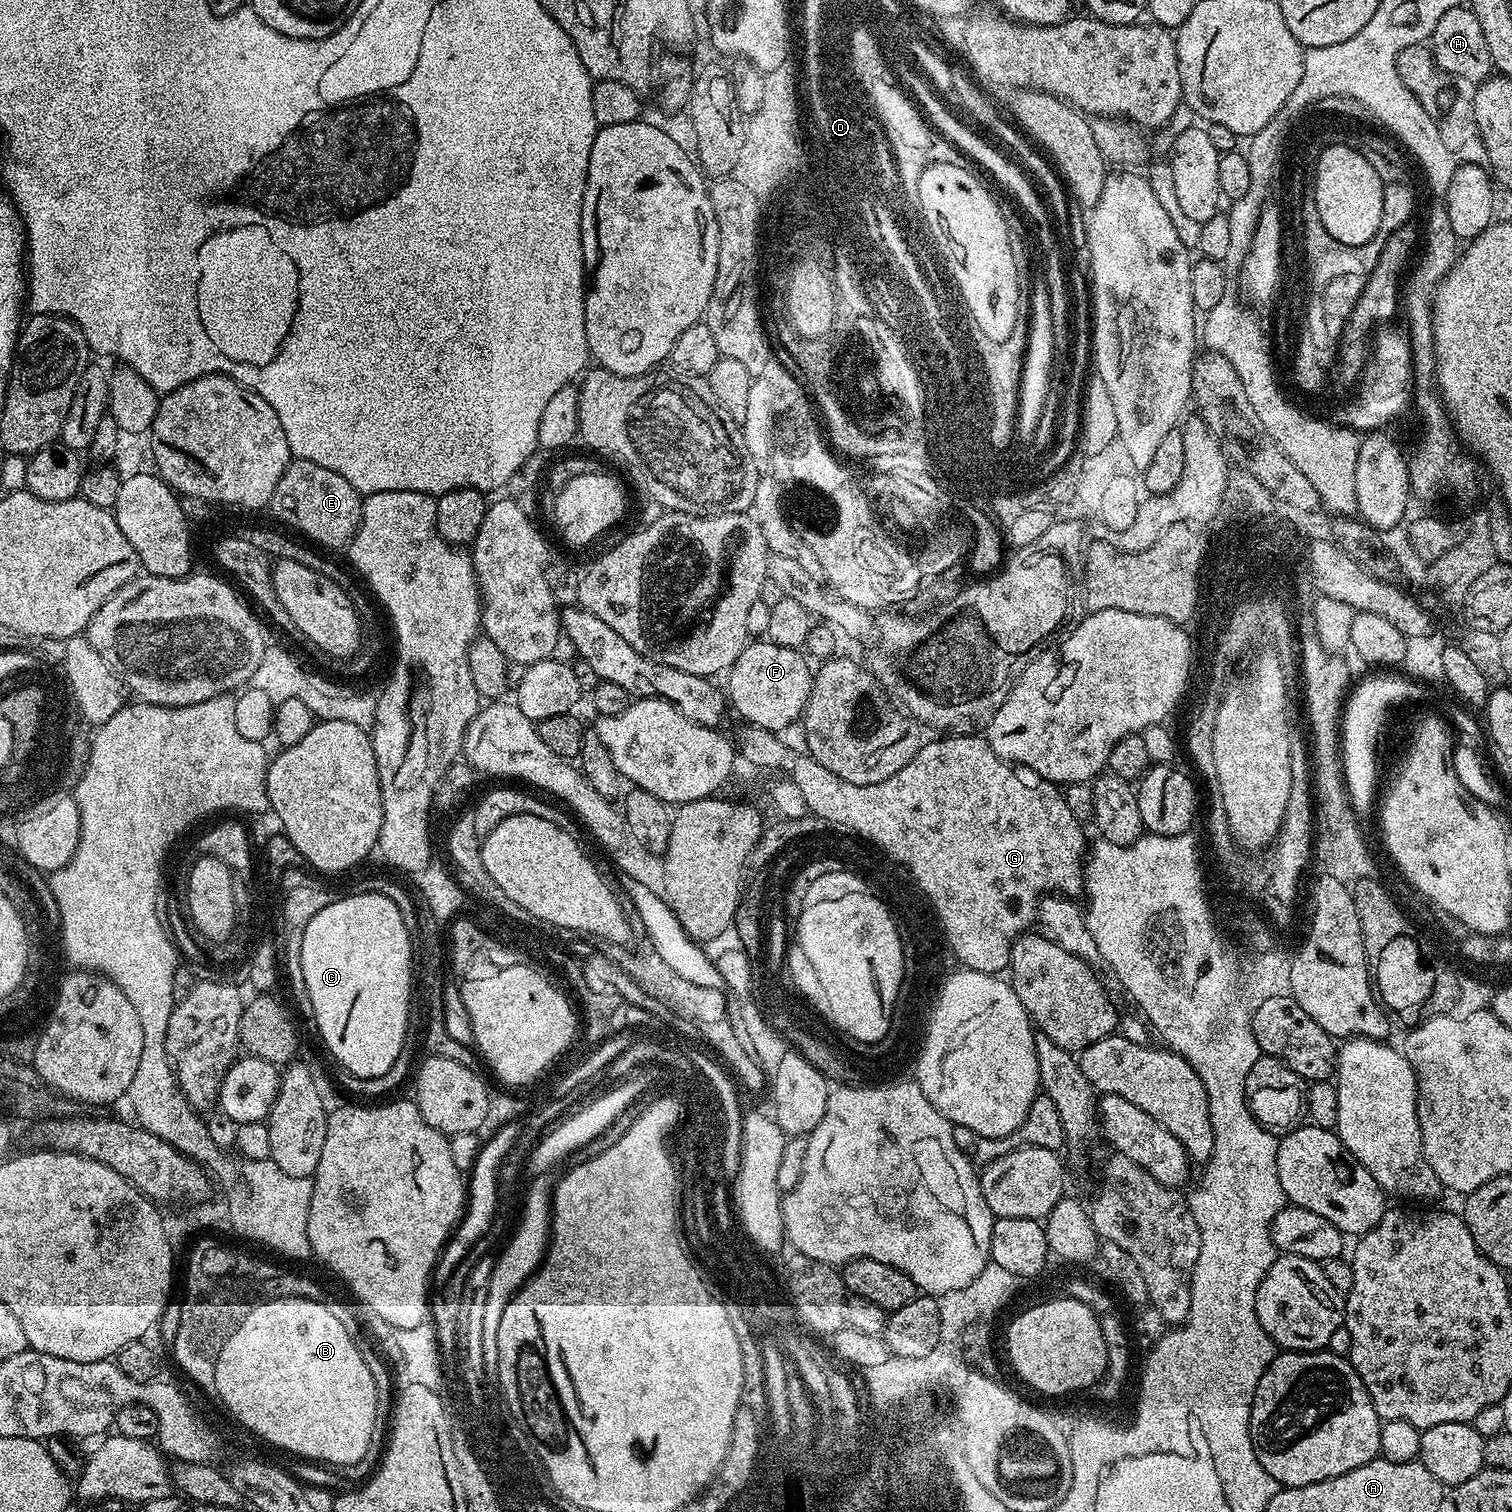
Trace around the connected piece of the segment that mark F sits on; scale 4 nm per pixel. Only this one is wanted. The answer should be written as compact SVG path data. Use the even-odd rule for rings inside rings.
M767 638L753 639L742 650L742 654L738 654L738 658L726 673L726 679L728 679L726 699L731 711L736 711L744 724L753 724L777 734L783 733L783 728L790 727L795 720L797 723L804 715L804 707L810 698L814 675L813 669L811 667L808 669L809 661L800 655L797 649L778 646Z

